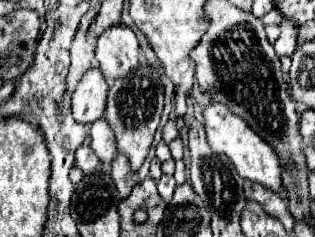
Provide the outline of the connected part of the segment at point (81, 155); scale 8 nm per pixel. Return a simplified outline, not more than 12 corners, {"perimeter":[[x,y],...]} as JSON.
{"perimeter":[[89,144],[75,152],[75,164],[85,174],[99,166],[97,154]]}

